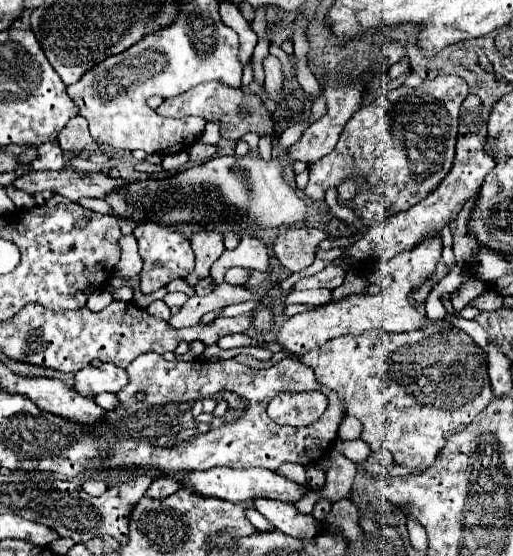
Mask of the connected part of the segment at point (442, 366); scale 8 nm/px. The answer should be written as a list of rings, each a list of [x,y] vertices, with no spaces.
[[[442,325],[438,329],[426,329],[426,331],[414,331],[410,335],[402,335],[400,337],[400,345],[396,351],[394,351],[394,333],[386,333],[386,331],[380,331],[380,329],[374,329],[374,331],[366,331],[362,335],[340,335],[336,339],[330,339],[324,347],[318,347],[318,349],[312,349],[308,351],[304,357],[302,357],[302,363],[306,363],[308,367],[314,369],[316,373],[316,381],[320,385],[326,385],[330,387],[332,391],[336,391],[342,399],[344,405],[350,405],[350,409],[346,409],[346,415],[354,415],[356,419],[360,419],[362,423],[362,435],[360,439],[366,441],[370,445],[372,451],[378,451],[378,449],[388,449],[392,455],[394,455],[394,463],[396,465],[402,465],[402,467],[410,467],[410,469],[428,469],[434,465],[440,449],[446,445],[446,439],[450,433],[458,431],[460,425],[464,427],[468,421],[472,421],[482,409],[488,407],[488,403],[494,399],[492,395],[492,387],[490,387],[490,381],[488,381],[488,371],[486,371],[486,353],[460,329],[452,327],[452,325]]]

